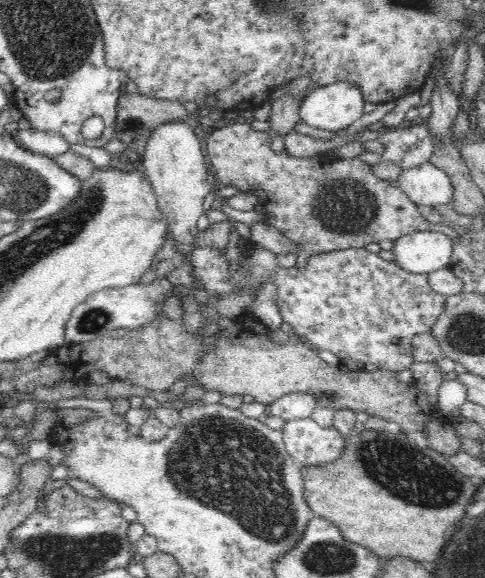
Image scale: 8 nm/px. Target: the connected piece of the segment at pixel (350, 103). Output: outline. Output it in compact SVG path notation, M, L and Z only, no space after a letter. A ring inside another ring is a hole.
M346 80L308 89L300 105L300 121L312 128L337 131L348 128L363 114L361 88Z

